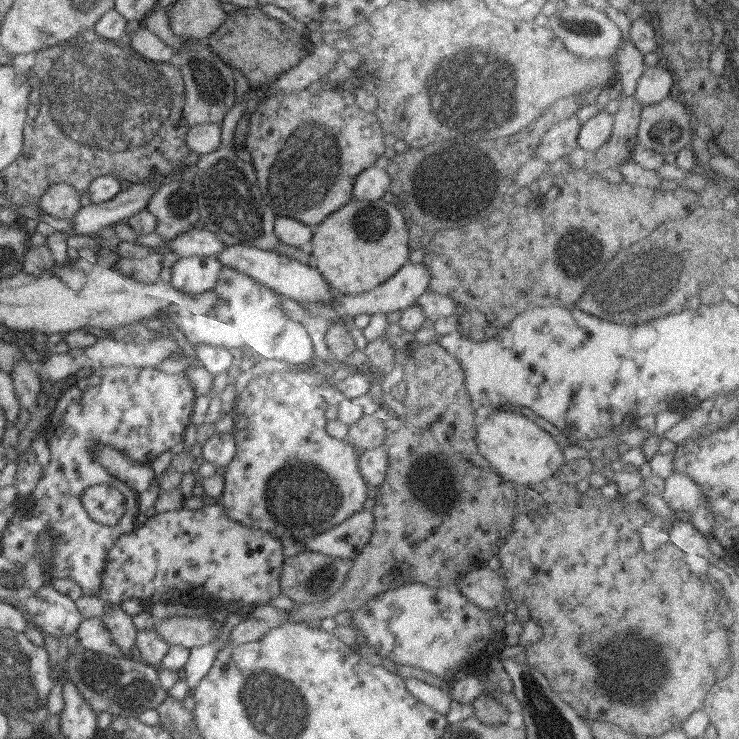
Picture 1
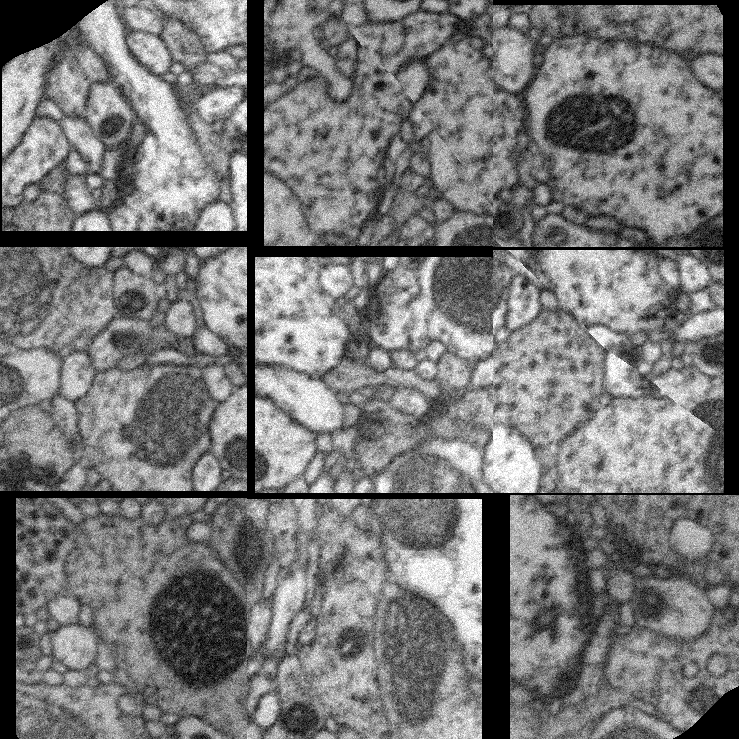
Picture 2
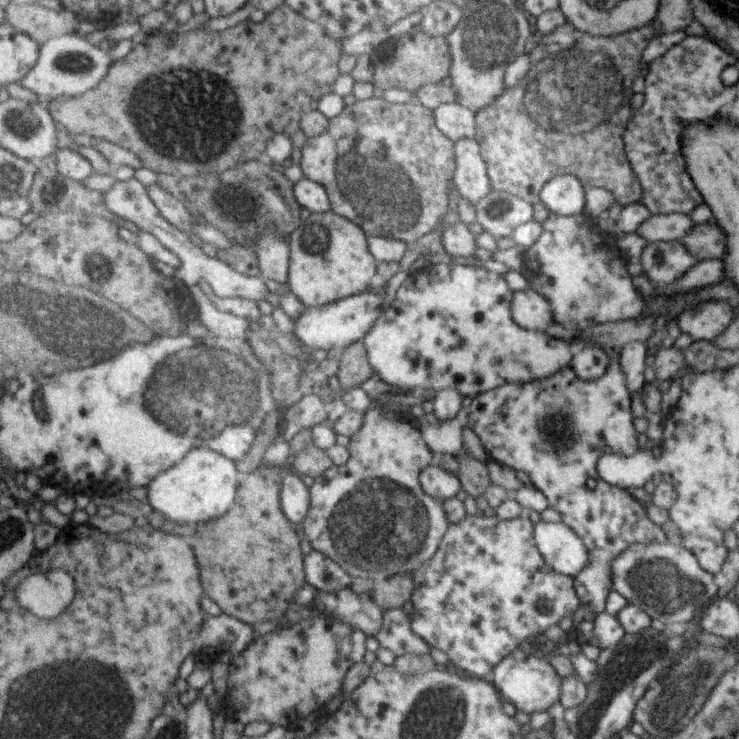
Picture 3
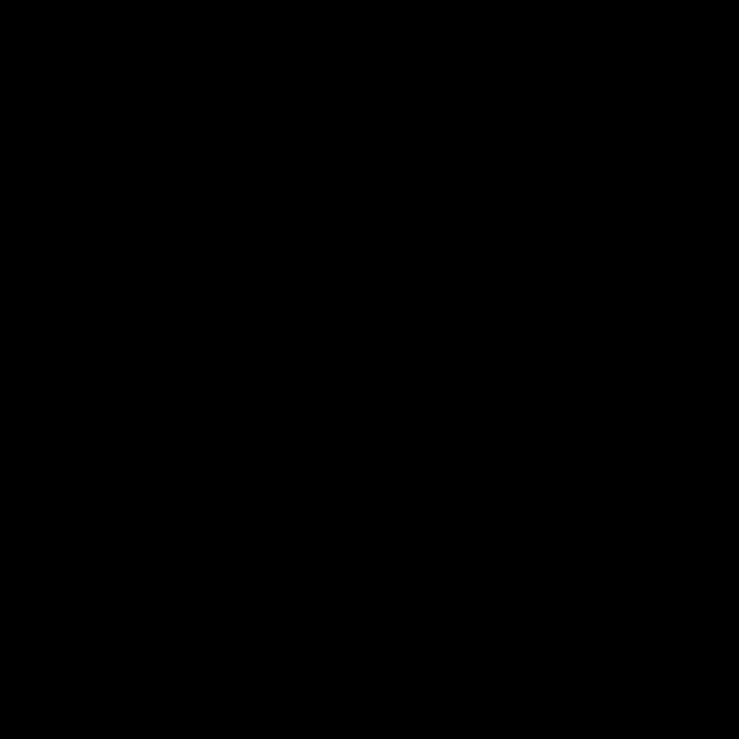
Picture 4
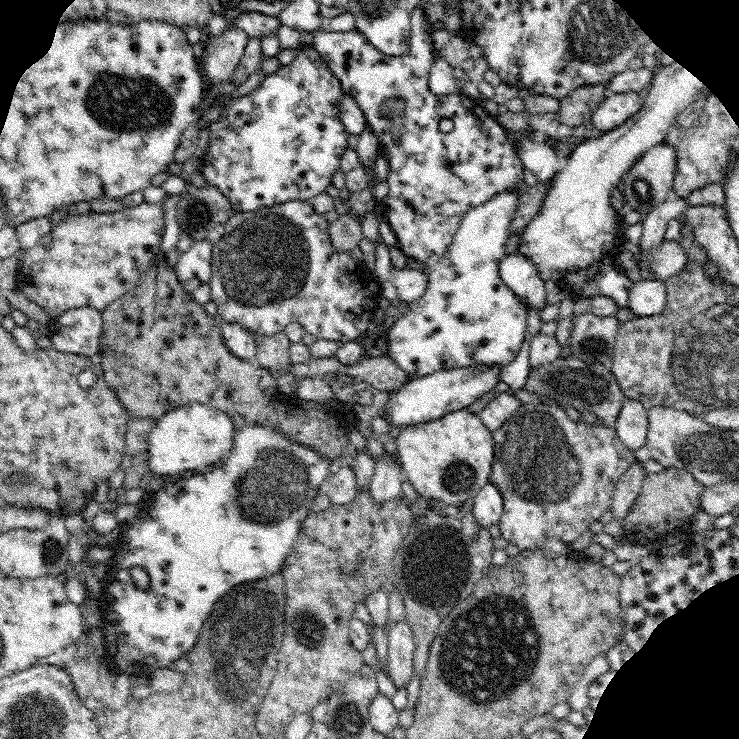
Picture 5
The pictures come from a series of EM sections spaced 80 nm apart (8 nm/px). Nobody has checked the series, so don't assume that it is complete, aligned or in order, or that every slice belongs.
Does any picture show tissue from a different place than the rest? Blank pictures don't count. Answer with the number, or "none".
none

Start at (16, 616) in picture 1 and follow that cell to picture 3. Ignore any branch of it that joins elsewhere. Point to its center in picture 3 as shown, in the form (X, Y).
(724, 617)

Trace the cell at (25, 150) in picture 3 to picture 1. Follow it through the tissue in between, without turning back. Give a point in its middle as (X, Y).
(653, 85)

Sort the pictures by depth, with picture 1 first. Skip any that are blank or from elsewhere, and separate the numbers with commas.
1, 5, 2, 3

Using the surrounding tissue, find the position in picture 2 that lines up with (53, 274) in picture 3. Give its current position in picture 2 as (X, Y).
(375, 686)

